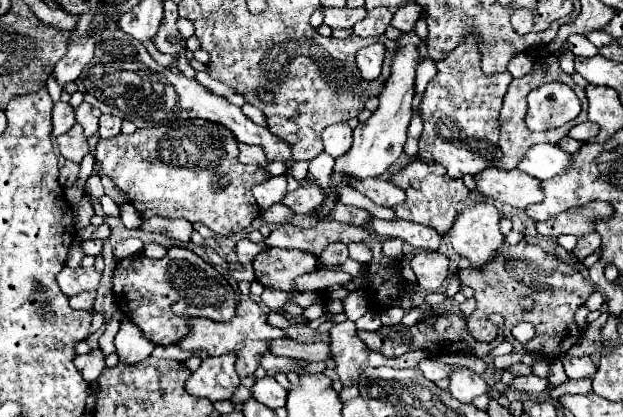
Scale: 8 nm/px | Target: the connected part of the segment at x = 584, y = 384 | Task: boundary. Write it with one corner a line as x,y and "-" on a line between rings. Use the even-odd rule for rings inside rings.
580,378
580,380
566,380
564,384
560,384
558,388
554,388
550,392
550,398
558,400
558,396
564,396
564,394
584,394
584,392
590,392
590,386
592,384
592,378

